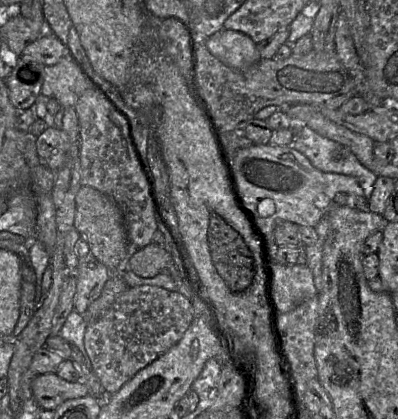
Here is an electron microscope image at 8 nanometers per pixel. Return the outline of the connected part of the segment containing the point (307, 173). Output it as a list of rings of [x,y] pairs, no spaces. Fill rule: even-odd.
[[[253,144],[248,148],[239,149],[233,158],[232,165],[243,201],[246,207],[253,212],[258,226],[267,236],[270,249],[277,249],[278,247],[273,236],[278,221],[289,221],[298,226],[315,228],[334,204],[337,193],[349,195],[346,206],[360,211],[368,211],[363,190],[354,177],[322,172],[316,169],[303,154],[290,146]]]

